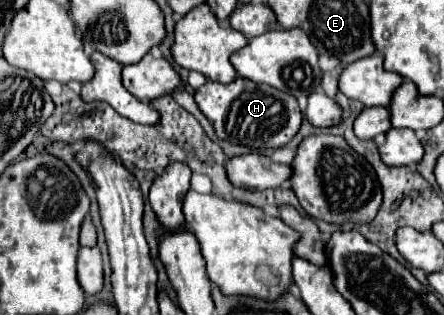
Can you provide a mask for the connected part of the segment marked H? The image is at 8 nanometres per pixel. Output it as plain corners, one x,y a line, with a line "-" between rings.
237,77
229,85
207,81
195,91
195,103
213,123
215,135
219,139
225,139
233,145
247,145
251,149
277,149
289,143
301,125
301,109
293,95
243,77

